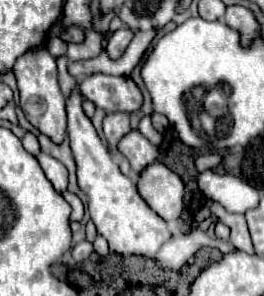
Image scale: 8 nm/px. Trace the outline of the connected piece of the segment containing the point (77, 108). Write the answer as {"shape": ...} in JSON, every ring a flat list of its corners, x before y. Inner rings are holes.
{"shape":[[78,86,72,90,68,98,68,138,70,148,78,166,78,184,88,194,88,212,92,222,96,224,96,230,100,236,104,236,110,244,110,250,116,254,138,254,152,258,158,248,170,240,168,224,144,202,144,198,138,194,136,182,128,176,124,176,114,164,108,148,98,138,90,118,82,110,84,96,80,94]]}

